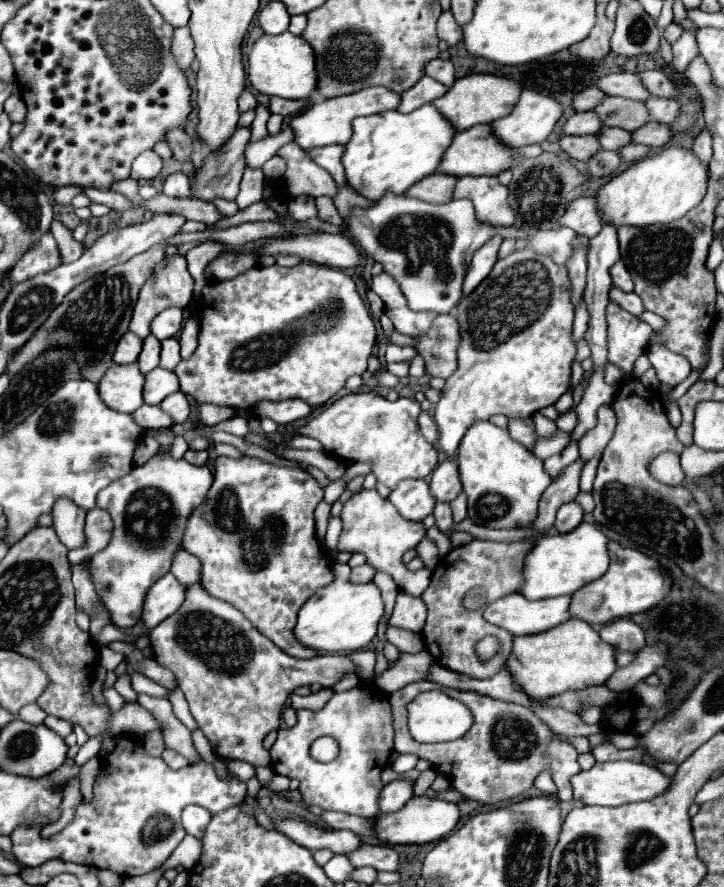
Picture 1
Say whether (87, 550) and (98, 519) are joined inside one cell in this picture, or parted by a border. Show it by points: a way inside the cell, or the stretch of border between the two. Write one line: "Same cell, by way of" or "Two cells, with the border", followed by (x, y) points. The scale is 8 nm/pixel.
Same cell, by way of (97, 536)

